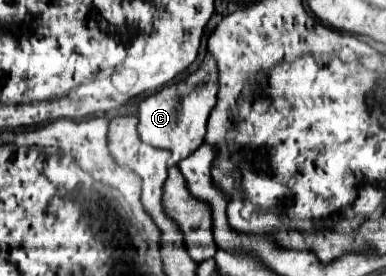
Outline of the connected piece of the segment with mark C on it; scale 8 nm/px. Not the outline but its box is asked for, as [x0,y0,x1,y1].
[138,55,218,167]

